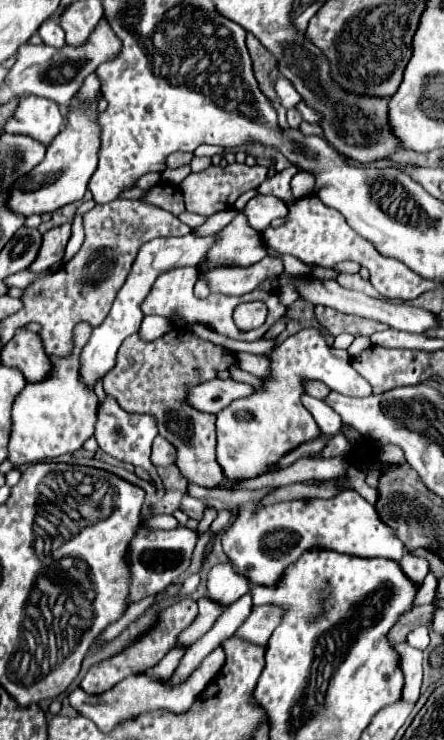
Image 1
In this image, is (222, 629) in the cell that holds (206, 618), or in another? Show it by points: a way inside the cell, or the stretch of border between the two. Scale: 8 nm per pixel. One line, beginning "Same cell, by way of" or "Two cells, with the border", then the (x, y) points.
Two cells, with the border (188, 646), (191, 646), (197, 639), (203, 637), (207, 631), (211, 630), (215, 621), (223, 614), (224, 608)

